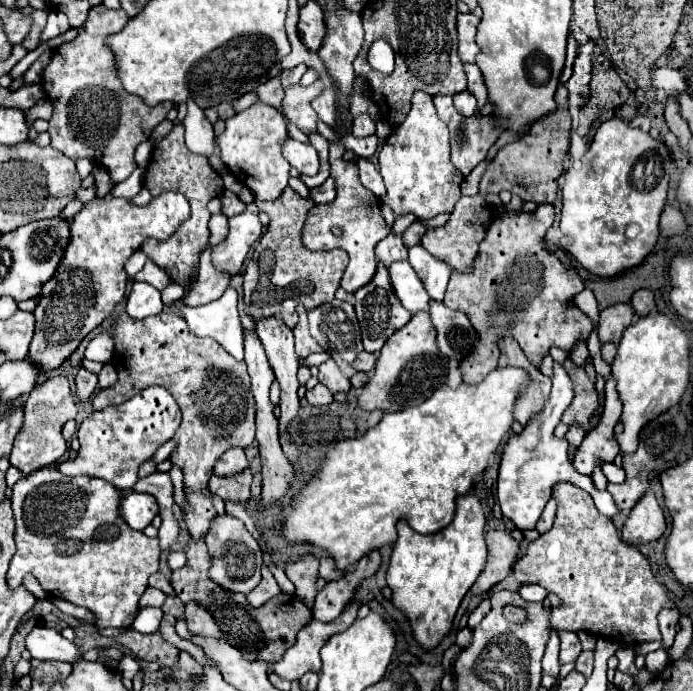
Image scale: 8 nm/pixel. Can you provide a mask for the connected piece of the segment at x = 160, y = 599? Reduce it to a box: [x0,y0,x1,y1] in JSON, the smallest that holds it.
[139,587,166,608]

